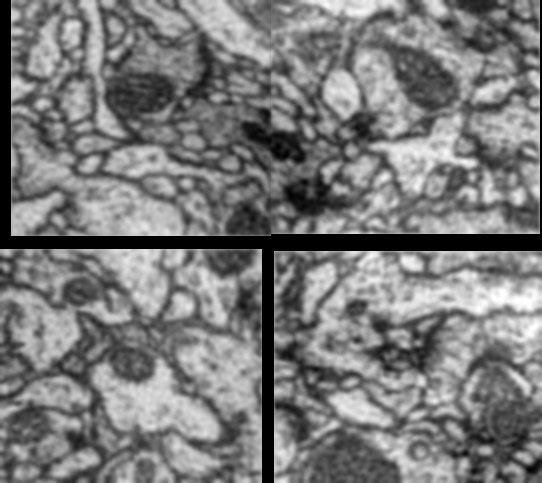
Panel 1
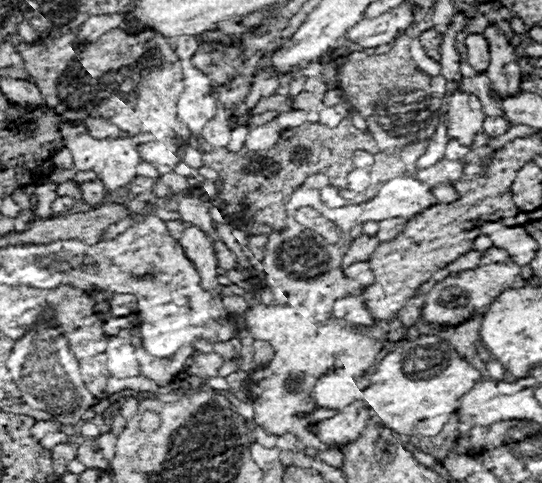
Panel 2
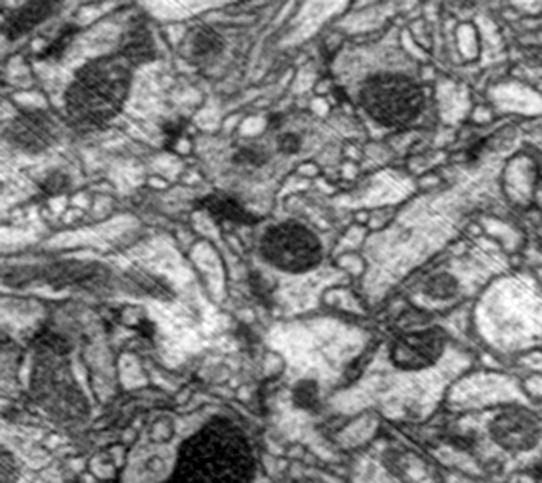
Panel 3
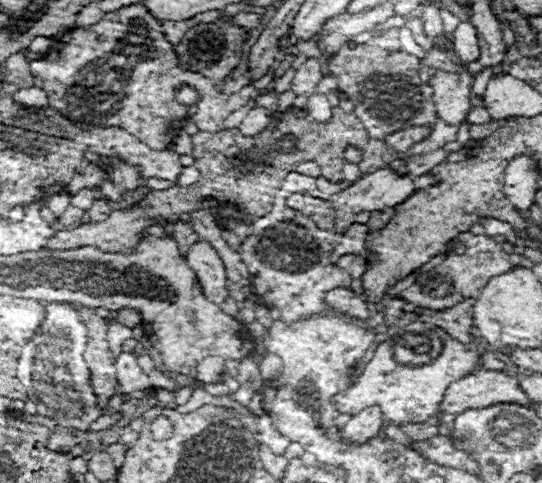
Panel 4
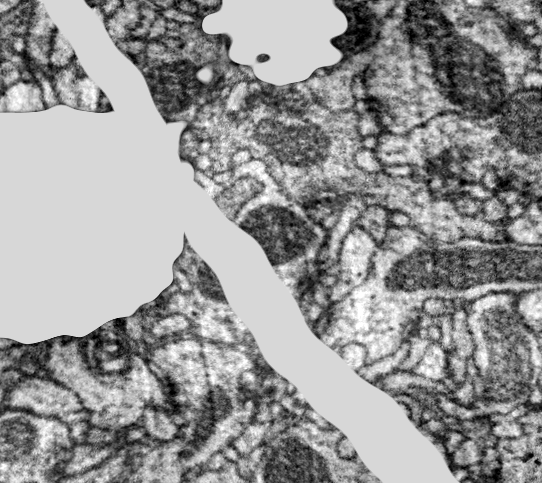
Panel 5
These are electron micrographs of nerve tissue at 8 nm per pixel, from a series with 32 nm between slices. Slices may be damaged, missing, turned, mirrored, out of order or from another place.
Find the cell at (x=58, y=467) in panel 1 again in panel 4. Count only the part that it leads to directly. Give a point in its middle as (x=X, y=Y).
(x=440, y=451)

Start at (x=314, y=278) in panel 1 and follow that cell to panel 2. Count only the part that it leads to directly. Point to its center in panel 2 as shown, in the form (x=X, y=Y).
(x=197, y=246)

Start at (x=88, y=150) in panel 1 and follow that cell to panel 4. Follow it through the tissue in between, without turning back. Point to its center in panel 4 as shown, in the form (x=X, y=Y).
(x=419, y=164)

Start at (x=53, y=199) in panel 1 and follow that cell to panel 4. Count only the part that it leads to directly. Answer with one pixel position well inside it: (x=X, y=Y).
(x=492, y=227)

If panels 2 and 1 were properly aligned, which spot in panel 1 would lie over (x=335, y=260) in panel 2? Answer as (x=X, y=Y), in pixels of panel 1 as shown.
(x=221, y=227)

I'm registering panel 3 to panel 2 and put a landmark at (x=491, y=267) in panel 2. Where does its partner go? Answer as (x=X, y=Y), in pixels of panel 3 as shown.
(x=481, y=256)

